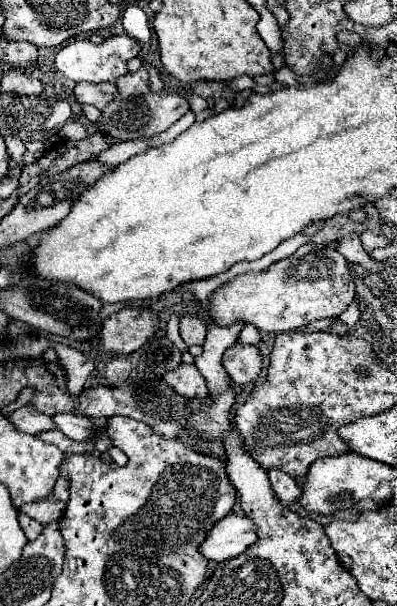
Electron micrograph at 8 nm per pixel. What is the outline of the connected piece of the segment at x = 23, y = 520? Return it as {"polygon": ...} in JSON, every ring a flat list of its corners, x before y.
{"polygon":[[23,513,19,515,19,523,21,523,21,527,23,527,23,531,25,531,25,535,27,535,29,541,35,541,41,535,41,531,43,531,43,525,41,523,33,521,31,517,27,517]]}

